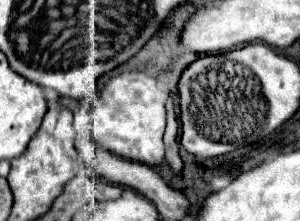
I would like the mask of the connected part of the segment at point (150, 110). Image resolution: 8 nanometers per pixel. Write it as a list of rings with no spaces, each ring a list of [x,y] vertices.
[[[124,72],[122,76],[114,76],[108,80],[106,88],[98,92],[94,98],[86,98],[78,102],[76,108],[76,126],[82,132],[82,124],[86,128],[86,112],[92,118],[90,130],[94,142],[108,150],[114,156],[122,156],[132,162],[160,166],[164,162],[164,128],[166,128],[166,94],[158,88],[158,82],[142,72]]]

